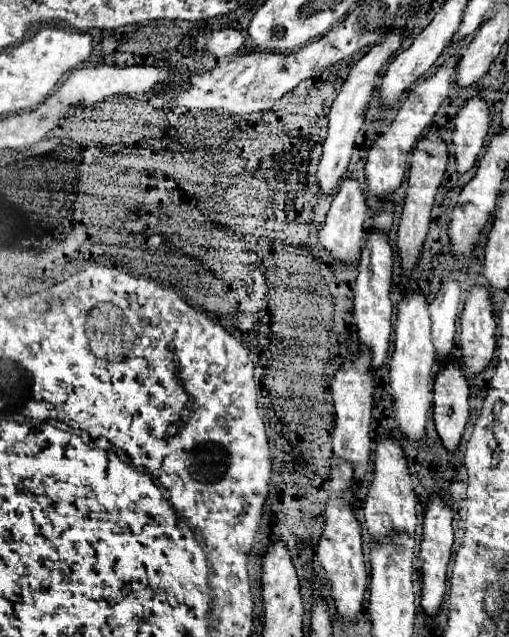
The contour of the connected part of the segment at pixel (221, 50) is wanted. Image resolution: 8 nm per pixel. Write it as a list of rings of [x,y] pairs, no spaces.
[[[225,28],[213,32],[205,50],[215,58],[225,58],[225,56],[235,56],[241,50],[241,46],[243,46],[243,36],[235,28]]]

